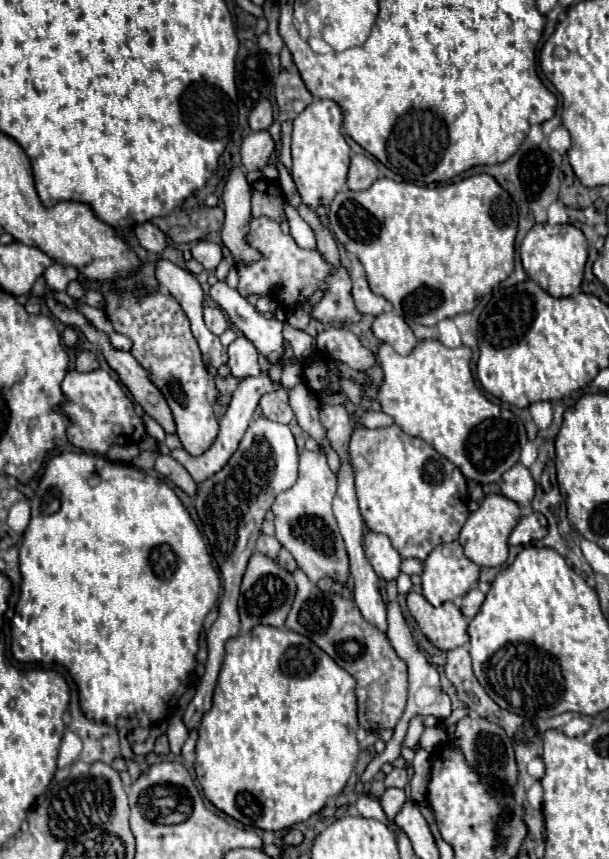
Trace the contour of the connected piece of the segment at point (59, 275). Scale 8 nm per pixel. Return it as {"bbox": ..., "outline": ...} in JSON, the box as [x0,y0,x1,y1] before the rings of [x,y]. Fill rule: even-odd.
{"bbox":[44,264,78,290],"outline":[[[52,264],[46,272],[44,272],[44,280],[50,288],[54,290],[66,290],[66,286],[72,280],[78,280],[78,272],[74,268],[68,266],[60,266],[60,264]]]}

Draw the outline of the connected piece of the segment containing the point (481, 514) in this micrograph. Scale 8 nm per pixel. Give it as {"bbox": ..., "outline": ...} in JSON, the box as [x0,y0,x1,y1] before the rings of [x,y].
{"bbox":[460,494,520,566],"outline":[[[488,494],[476,512],[470,512],[462,532],[460,532],[460,544],[464,548],[464,554],[476,562],[478,566],[500,566],[508,560],[508,536],[512,528],[520,520],[520,506],[512,500],[508,500],[502,494]]]}

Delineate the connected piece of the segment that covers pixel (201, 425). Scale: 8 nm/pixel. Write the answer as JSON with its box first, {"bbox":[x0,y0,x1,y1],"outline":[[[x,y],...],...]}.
{"bbox":[106,292,218,456],"outline":[[[110,292],[106,296],[106,310],[108,310],[108,316],[110,316],[112,324],[114,324],[114,330],[120,332],[120,334],[126,334],[134,342],[132,356],[150,372],[150,378],[154,380],[154,384],[160,388],[160,392],[168,400],[168,406],[170,406],[170,410],[174,414],[176,428],[178,428],[176,434],[178,434],[184,450],[190,456],[204,454],[218,436],[218,420],[216,420],[214,410],[212,410],[212,406],[216,402],[216,386],[214,386],[212,376],[204,368],[200,348],[198,348],[198,344],[196,344],[196,340],[194,340],[194,336],[190,332],[188,318],[184,316],[180,304],[170,294],[162,294],[162,292],[146,296],[142,300],[138,300],[130,292],[126,292],[126,294]]]}

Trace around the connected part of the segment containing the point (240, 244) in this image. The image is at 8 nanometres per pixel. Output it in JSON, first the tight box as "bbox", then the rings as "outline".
{"bbox":[222,168,256,260],"outline":[[[234,168],[224,186],[224,210],[226,222],[222,228],[222,242],[232,252],[234,260],[256,260],[256,252],[244,244],[250,220],[250,184],[246,182],[242,170]]]}

